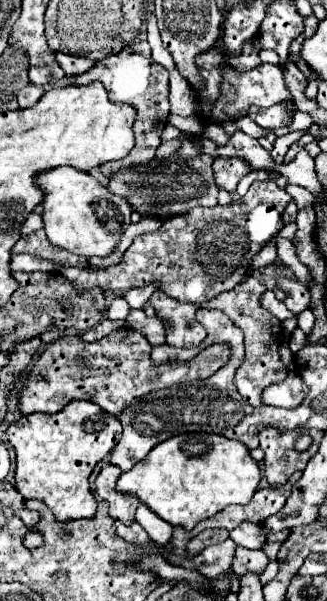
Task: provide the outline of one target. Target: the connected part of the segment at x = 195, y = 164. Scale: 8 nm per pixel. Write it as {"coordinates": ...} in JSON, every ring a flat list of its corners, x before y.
{"coordinates":[[170,155,162,161,150,161,146,165,136,165,132,169,124,169,118,173,118,177,110,179,108,189,120,197,124,197,136,211,142,215,158,215,158,217,172,217,190,211,196,205,202,207,214,207,218,197,218,185,214,183,212,175,212,155,202,157,180,157]]}

